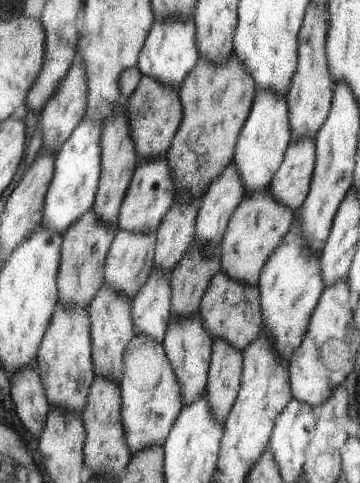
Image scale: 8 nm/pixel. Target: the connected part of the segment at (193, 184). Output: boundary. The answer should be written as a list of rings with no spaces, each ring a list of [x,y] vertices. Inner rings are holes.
[[[237,54],[223,64],[209,62],[209,58],[200,56],[195,68],[185,78],[180,87],[180,100],[184,108],[184,118],[179,132],[172,141],[171,148],[165,154],[168,162],[173,168],[173,175],[176,176],[176,192],[181,198],[201,199],[203,194],[211,188],[211,184],[216,178],[221,176],[235,156],[236,142],[239,140],[240,133],[243,132],[244,122],[248,120],[248,114],[255,103],[255,96],[258,87],[256,80],[249,74],[249,68]]]

